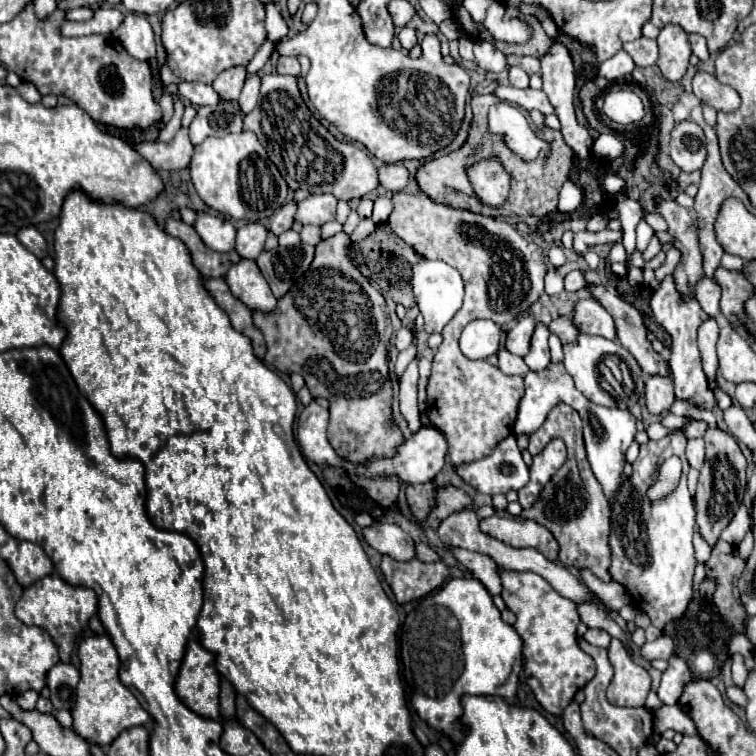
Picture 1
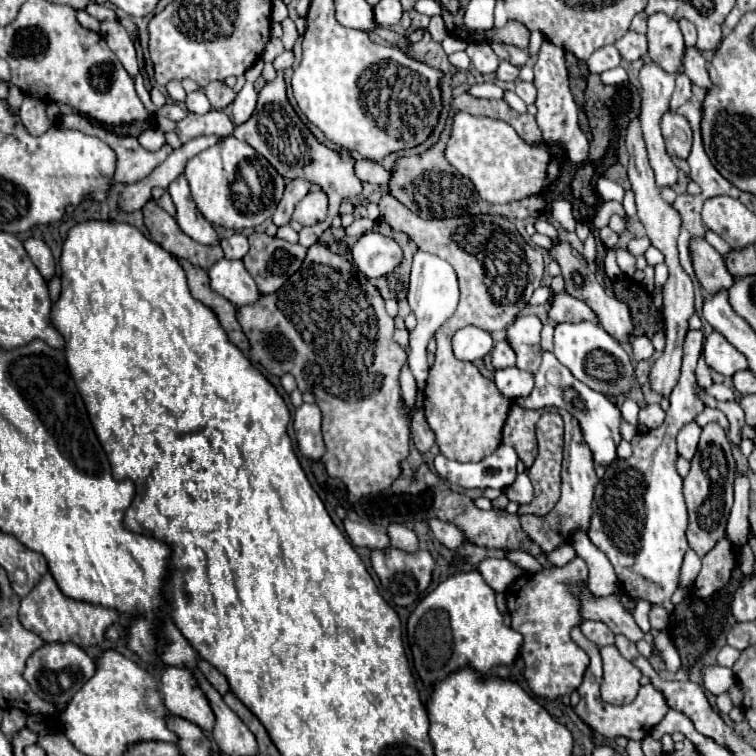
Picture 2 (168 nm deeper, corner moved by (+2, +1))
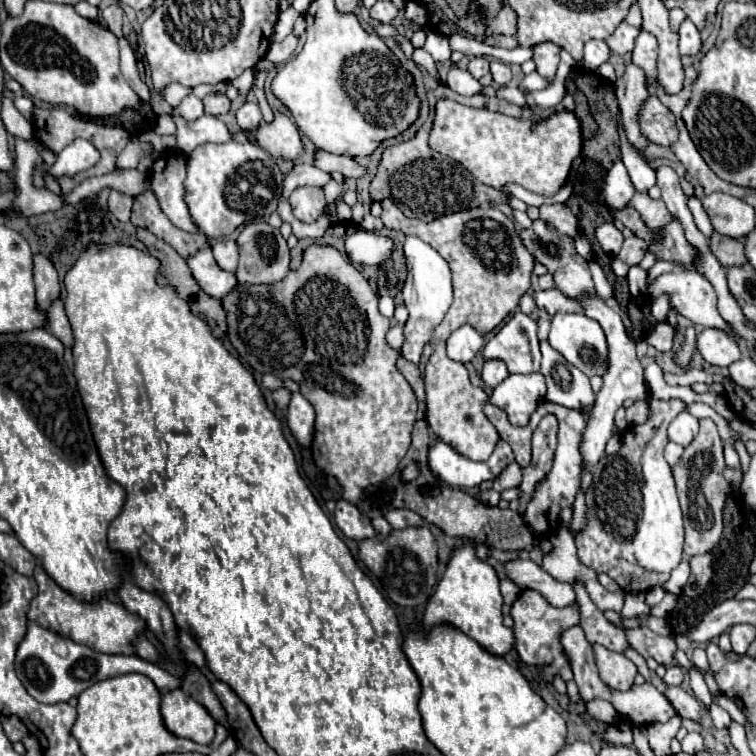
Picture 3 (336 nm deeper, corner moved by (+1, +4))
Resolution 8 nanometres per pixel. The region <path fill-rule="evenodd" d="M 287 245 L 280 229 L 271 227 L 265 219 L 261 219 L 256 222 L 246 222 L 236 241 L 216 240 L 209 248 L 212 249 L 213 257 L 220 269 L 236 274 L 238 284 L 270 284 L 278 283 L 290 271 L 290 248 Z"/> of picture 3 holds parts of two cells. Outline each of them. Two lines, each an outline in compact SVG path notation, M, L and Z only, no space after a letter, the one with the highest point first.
M265 219L256 222L246 222L236 242L240 255L236 269L238 284L278 283L289 273L290 248L287 247L287 241L283 239L280 229L271 227Z
M231 239L216 240L211 243L209 248L212 249L213 257L220 269L236 274L240 257L236 241Z

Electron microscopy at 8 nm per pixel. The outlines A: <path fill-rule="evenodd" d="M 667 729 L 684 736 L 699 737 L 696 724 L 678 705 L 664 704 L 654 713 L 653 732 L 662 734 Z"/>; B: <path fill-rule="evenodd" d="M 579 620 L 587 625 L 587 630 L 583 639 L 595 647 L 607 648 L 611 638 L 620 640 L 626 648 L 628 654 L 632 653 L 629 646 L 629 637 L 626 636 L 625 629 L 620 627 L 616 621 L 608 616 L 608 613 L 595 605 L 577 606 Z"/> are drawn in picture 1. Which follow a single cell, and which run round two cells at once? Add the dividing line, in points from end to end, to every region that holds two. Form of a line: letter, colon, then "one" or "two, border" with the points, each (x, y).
A: one
B: two, border (587, 628), (602, 628), (611, 637)

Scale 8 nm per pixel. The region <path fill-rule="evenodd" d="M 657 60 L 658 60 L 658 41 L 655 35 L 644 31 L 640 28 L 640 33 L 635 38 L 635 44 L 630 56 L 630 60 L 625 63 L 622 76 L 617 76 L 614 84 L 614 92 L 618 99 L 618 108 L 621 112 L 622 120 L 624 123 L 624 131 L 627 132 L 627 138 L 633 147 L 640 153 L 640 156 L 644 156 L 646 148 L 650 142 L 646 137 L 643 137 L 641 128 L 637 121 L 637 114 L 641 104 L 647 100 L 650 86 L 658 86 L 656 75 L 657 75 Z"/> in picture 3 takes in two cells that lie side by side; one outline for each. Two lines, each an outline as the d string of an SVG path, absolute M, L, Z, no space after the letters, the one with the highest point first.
M640 28L630 61L643 69L648 86L658 86L657 75L658 41L655 35Z
M629 60L625 63L622 76L617 76L613 84L624 123L624 131L627 132L629 142L643 157L650 142L646 137L643 137L637 121L637 114L639 107L650 94L646 76L641 67Z

